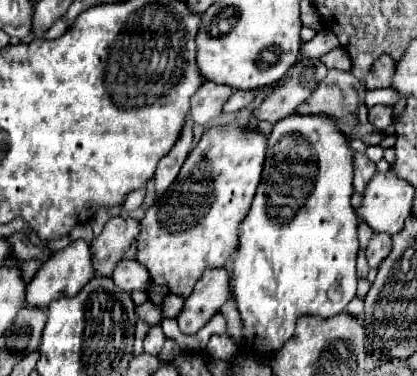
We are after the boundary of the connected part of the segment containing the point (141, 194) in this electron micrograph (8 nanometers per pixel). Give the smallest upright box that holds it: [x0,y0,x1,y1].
[122,189,146,211]

